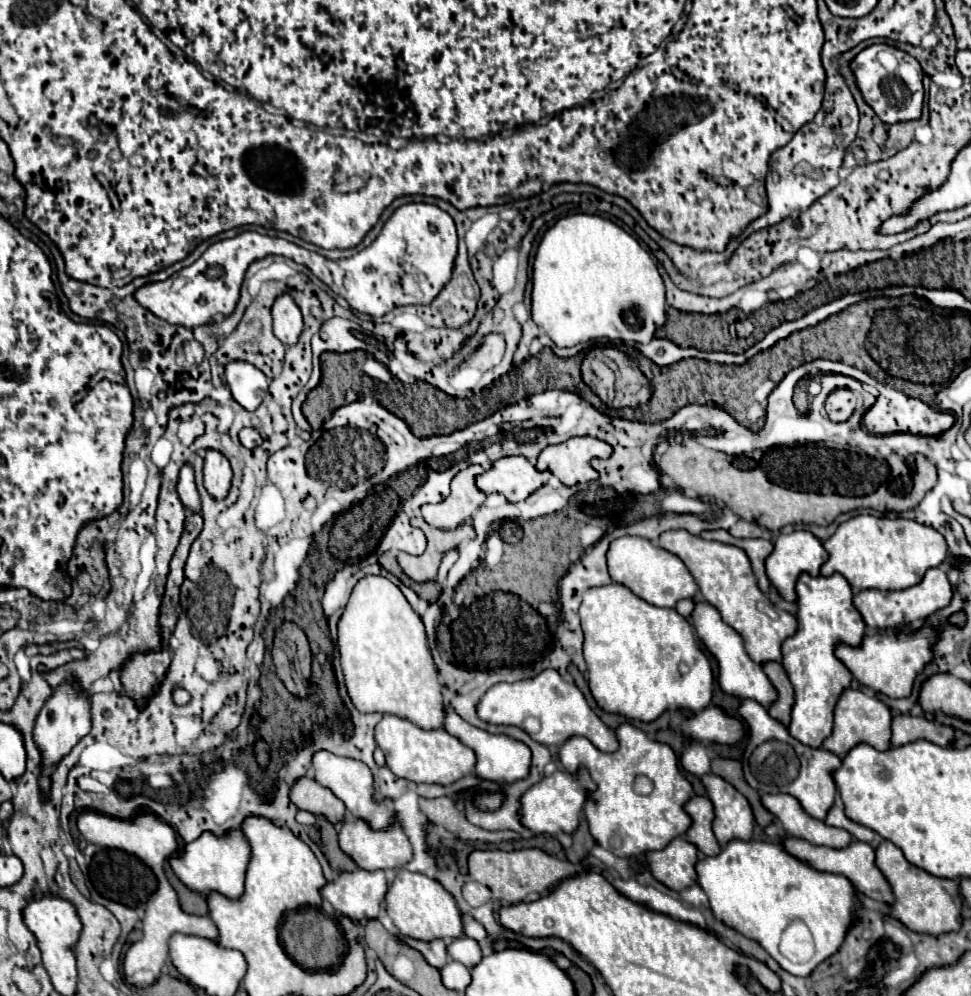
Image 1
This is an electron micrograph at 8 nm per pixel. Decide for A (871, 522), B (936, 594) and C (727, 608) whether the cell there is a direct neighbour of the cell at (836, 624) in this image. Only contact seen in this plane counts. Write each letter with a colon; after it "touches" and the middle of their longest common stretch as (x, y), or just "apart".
A: touches (840, 575)
B: touches (858, 610)
C: touches (789, 636)

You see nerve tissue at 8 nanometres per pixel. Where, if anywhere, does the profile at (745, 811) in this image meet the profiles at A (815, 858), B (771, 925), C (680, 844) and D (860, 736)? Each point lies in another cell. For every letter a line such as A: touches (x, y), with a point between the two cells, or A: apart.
A: apart
B: touches (737, 839)
C: apart
D: apart

